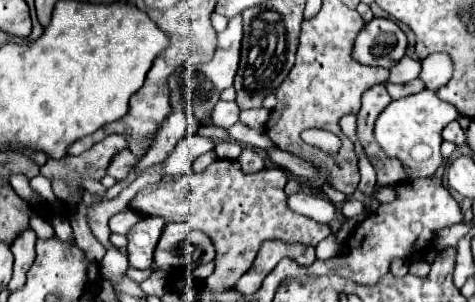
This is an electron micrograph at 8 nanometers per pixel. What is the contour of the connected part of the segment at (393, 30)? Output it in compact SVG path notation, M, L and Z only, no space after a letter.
M371 19L359 31L351 57L363 65L393 67L407 51L407 37L391 19Z

